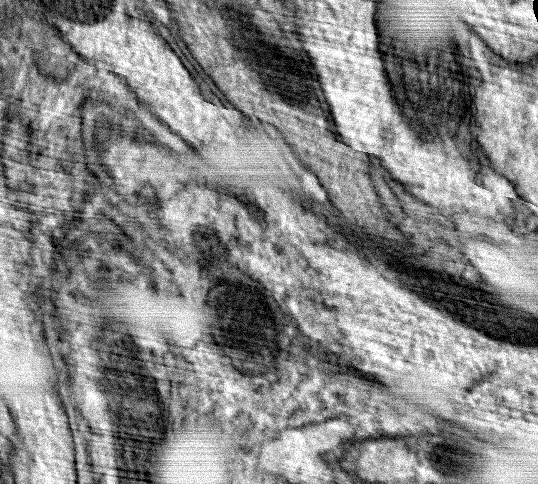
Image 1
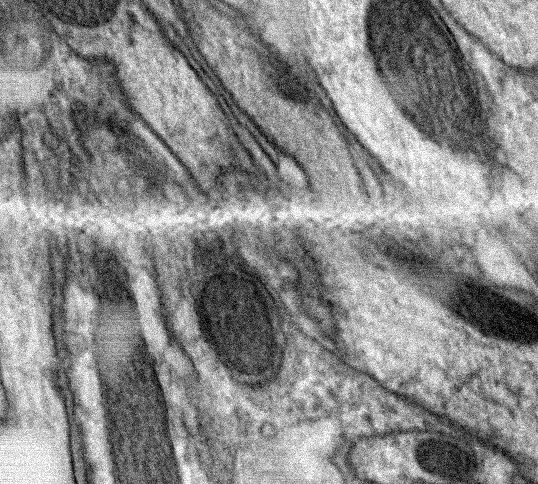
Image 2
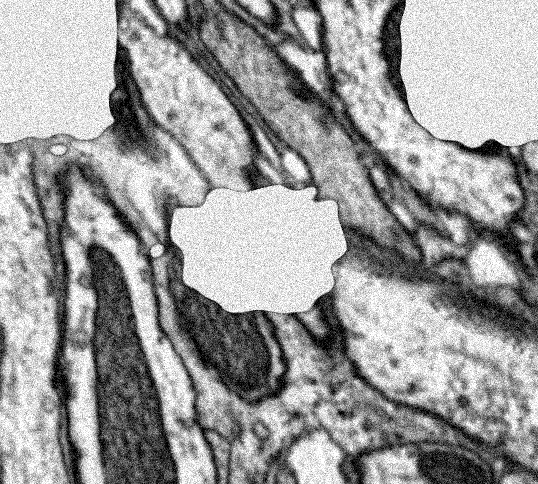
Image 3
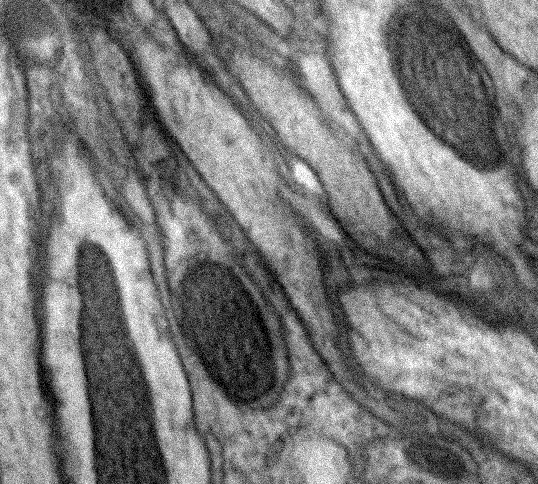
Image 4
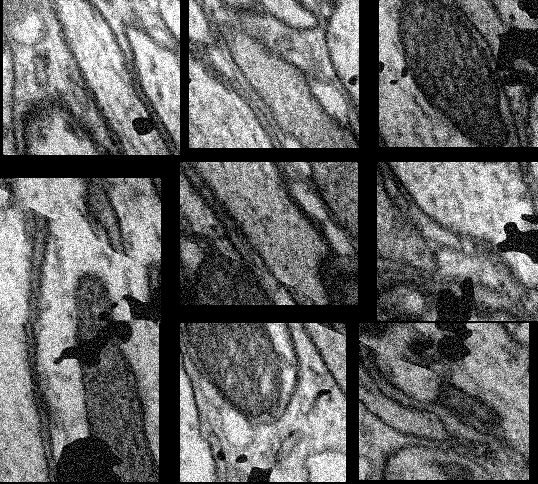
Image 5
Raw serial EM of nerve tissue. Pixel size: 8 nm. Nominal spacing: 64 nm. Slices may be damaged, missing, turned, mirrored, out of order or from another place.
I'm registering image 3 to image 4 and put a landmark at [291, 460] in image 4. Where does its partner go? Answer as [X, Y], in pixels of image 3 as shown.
[295, 464]

